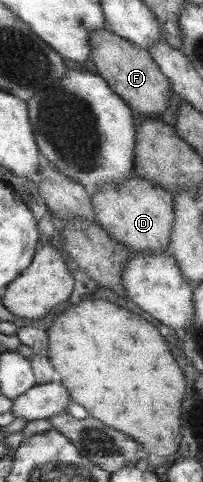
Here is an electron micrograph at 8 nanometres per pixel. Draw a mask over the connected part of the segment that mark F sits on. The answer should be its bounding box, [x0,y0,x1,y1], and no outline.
[92,29,172,117]

